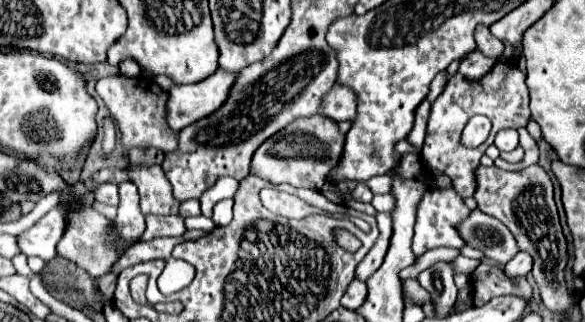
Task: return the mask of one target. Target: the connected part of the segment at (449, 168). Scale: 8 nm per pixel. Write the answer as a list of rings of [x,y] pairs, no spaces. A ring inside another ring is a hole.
[[[500,57],[498,65],[494,65],[494,69],[488,75],[484,75],[480,81],[466,81],[462,75],[456,73],[448,81],[442,95],[432,103],[430,117],[428,117],[428,129],[426,129],[426,141],[420,151],[422,163],[432,177],[436,177],[438,173],[448,175],[452,179],[452,185],[456,187],[456,193],[460,193],[460,197],[472,197],[476,189],[472,171],[480,163],[480,157],[484,155],[486,147],[492,145],[494,135],[500,129],[524,127],[528,117],[530,117],[530,109],[528,109],[528,87],[524,83],[524,73],[510,59]],[[476,113],[486,115],[492,121],[492,133],[480,147],[470,149],[462,145],[460,135],[468,119]]]

